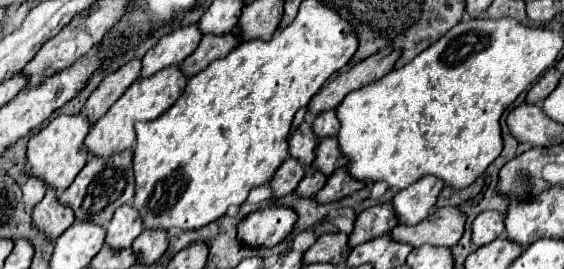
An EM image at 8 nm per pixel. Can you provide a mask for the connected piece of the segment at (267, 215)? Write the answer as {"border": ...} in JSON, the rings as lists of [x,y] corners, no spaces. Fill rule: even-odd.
{"border":[[[262,208],[238,224],[238,240],[250,248],[274,248],[292,232],[294,222],[296,214],[290,208]]]}

